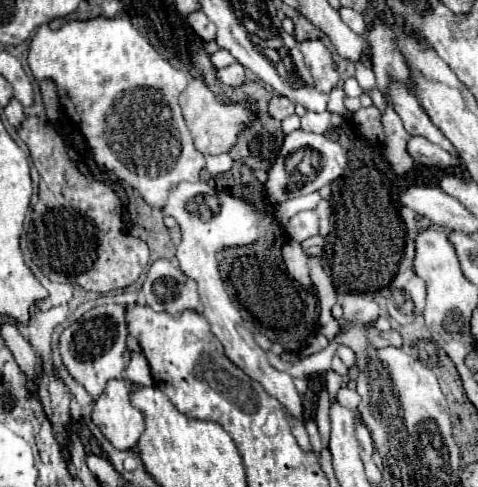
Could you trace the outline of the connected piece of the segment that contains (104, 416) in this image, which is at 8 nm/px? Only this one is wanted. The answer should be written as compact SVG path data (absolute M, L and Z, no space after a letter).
M109 380L103 394L93 402L93 422L99 426L99 430L107 436L107 440L117 450L129 450L137 446L139 436L145 430L145 416L139 408L131 404L131 392L135 390L135 384L131 380Z

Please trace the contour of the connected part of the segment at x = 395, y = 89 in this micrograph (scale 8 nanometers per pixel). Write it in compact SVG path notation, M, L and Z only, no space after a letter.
M391 84L389 88L389 98L391 104L395 108L395 112L401 116L403 126L409 134L417 134L417 136L425 136L429 142L441 146L443 150L451 152L453 156L457 154L455 146L443 136L443 132L431 122L431 118L427 116L427 112L423 110L423 106L419 104L419 100L415 96L411 96L411 92L401 86L401 84Z

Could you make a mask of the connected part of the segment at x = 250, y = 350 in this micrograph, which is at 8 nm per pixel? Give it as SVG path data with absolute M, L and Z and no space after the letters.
M199 180L199 182L179 184L177 190L171 192L171 196L167 198L167 204L163 206L163 214L173 216L181 226L183 240L177 246L179 266L189 278L197 282L199 298L203 304L203 316L211 322L211 330L217 336L217 340L223 344L229 360L237 364L253 380L257 380L273 398L277 398L291 416L303 418L303 404L293 386L293 378L287 372L275 370L267 362L265 352L257 346L255 338L245 328L239 310L231 304L221 274L217 274L217 258L215 258L217 250L227 246L245 246L257 240L257 210L249 202L235 198L227 192L219 192L211 184Z

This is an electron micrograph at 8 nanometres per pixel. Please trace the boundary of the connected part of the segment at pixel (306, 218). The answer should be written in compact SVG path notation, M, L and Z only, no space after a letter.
M303 210L297 212L285 226L287 234L291 236L293 242L303 242L309 236L319 234L319 216L315 214L315 210Z

